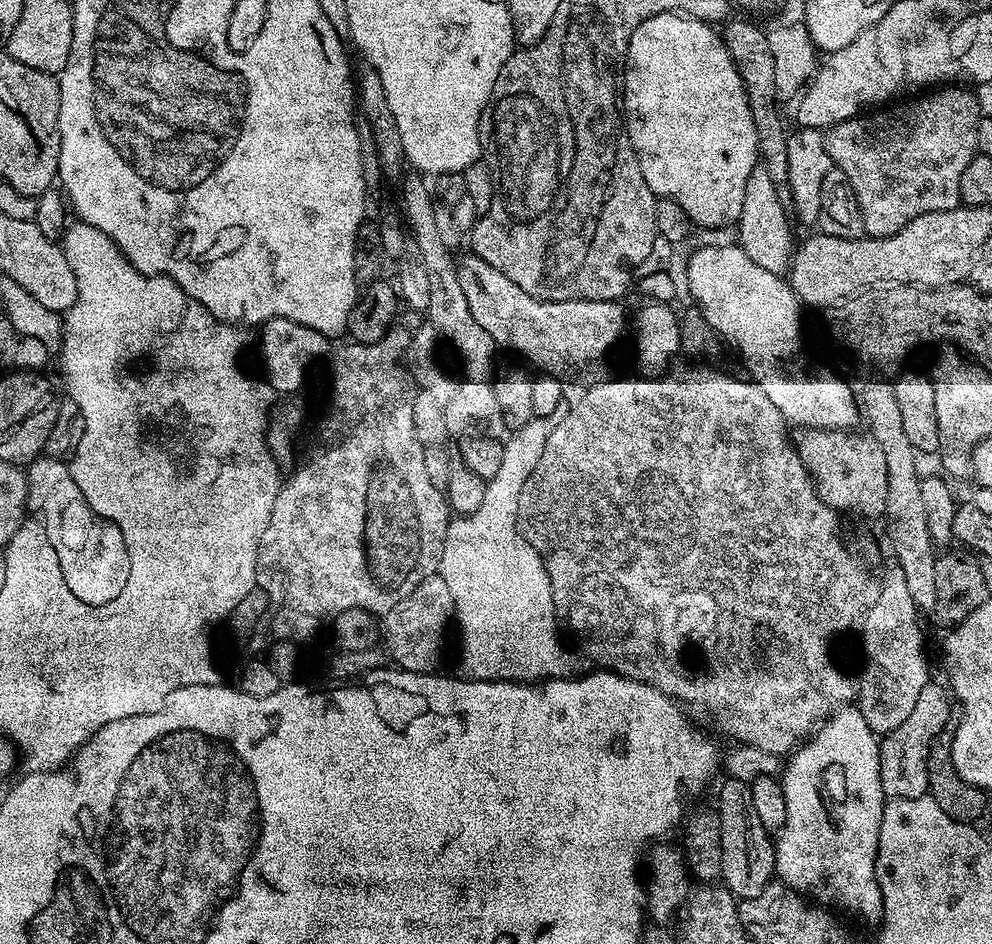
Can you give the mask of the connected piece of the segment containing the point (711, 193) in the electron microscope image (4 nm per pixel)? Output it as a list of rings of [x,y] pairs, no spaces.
[[[672,10],[651,16],[649,20],[644,20],[634,30],[628,43],[626,67],[622,72],[622,112],[626,117],[626,127],[632,149],[636,151],[636,157],[642,166],[642,178],[646,178],[646,186],[650,186],[650,190],[657,198],[678,202],[678,206],[682,206],[682,210],[686,210],[689,221],[695,227],[697,224],[700,228],[724,228],[727,224],[735,225],[739,221],[742,214],[742,198],[746,194],[746,178],[750,178],[753,169],[758,166],[759,140],[755,134],[750,106],[747,104],[746,90],[721,33],[717,30],[715,32],[712,28],[715,27],[711,23],[696,20],[693,16],[677,14]]]

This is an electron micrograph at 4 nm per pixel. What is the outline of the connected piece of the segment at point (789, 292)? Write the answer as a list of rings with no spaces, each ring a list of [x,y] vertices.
[[[735,243],[724,244],[721,248],[700,248],[696,253],[687,257],[688,268],[688,291],[691,298],[696,300],[701,315],[713,330],[718,333],[725,341],[728,340],[734,347],[740,351],[740,356],[744,359],[744,364],[748,367],[747,375],[756,381],[758,386],[762,386],[762,390],[766,390],[766,395],[770,397],[770,402],[774,402],[774,406],[778,406],[778,410],[782,413],[785,421],[791,425],[800,428],[839,428],[841,430],[852,430],[857,427],[858,413],[856,411],[856,400],[852,396],[853,385],[847,384],[844,380],[839,380],[832,372],[827,372],[824,368],[815,368],[812,365],[812,352],[808,349],[808,344],[804,341],[804,324],[800,321],[800,308],[802,309],[802,301],[797,296],[796,291],[792,289],[791,283],[783,275],[771,272],[770,270],[762,270],[762,266],[758,266],[758,262],[750,262],[750,258],[744,253],[744,249]]]

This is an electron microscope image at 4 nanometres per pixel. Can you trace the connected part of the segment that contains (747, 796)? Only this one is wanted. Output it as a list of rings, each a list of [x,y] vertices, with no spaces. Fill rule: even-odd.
[[[726,779],[720,788],[720,841],[722,842],[722,870],[720,880],[733,896],[740,900],[761,892],[773,879],[776,870],[776,849],[770,829],[762,826],[754,811],[754,798],[749,782]]]

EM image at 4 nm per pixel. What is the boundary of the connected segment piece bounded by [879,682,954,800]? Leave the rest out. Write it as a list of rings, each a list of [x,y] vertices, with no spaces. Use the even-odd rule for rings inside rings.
[[[930,682],[922,686],[914,707],[910,710],[906,722],[894,730],[890,730],[879,741],[880,746],[880,778],[885,797],[918,798],[929,795],[928,791],[928,751],[934,738],[945,731],[948,715],[953,715],[954,708],[950,703],[950,692],[943,683]]]

